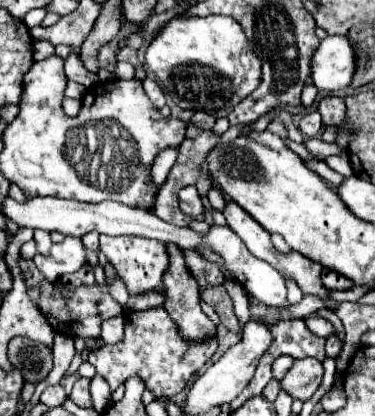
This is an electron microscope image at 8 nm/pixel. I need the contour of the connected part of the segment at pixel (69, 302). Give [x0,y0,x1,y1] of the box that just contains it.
[20,258,124,338]

